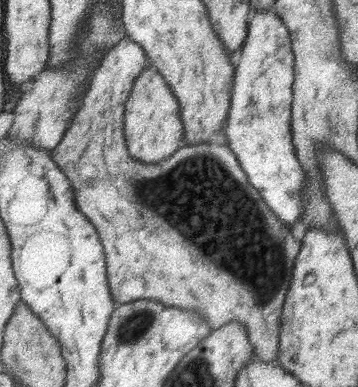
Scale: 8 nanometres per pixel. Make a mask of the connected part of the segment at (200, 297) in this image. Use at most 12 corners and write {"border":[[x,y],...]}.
{"border":[[115,43],[51,159],[116,304],[278,360],[300,234],[221,139],[131,158]]}

